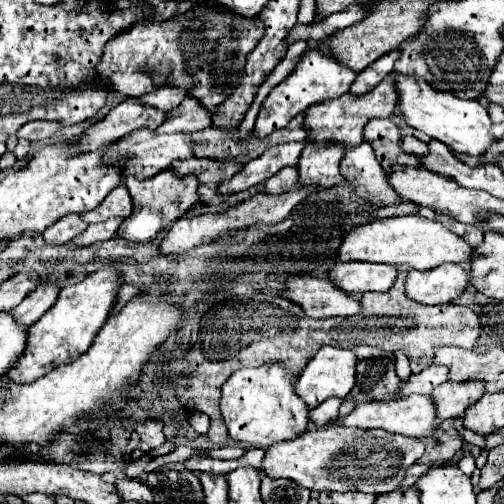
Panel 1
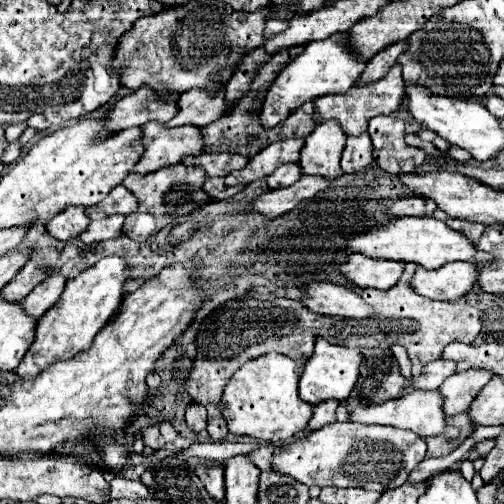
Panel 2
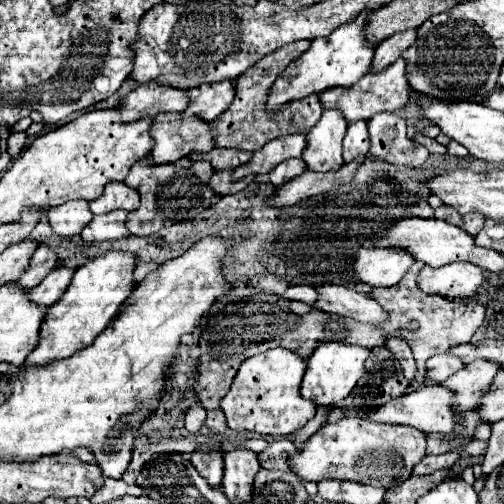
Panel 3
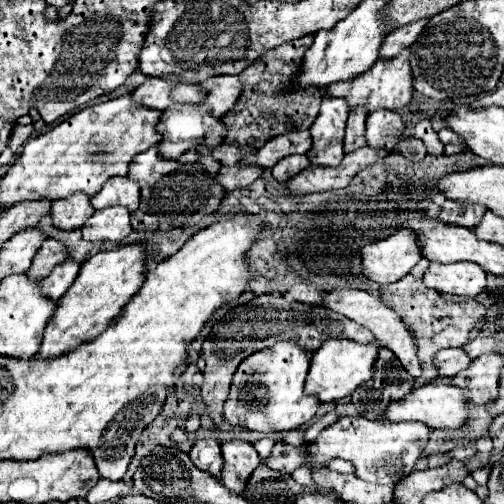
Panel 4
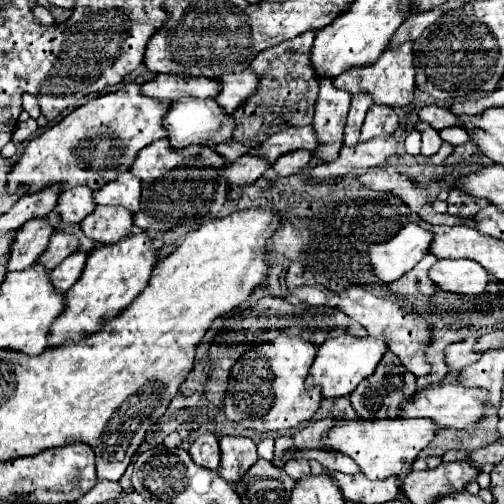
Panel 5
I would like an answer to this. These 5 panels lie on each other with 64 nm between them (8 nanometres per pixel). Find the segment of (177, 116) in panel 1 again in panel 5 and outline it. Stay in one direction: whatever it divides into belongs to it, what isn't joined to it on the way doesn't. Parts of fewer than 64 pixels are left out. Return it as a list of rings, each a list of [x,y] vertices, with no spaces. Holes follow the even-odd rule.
[[[250,68],[242,72],[234,72],[234,74],[224,72],[222,76],[218,76],[218,82],[222,84],[222,88],[214,100],[228,114],[232,114],[258,88],[258,80]]]

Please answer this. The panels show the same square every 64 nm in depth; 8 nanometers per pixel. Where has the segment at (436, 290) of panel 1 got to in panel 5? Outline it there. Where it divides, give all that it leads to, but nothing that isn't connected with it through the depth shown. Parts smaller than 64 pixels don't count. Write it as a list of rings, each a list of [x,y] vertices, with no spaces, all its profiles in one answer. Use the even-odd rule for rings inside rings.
[[[438,260],[428,276],[440,290],[466,296],[482,294],[488,284],[488,272],[474,260]]]

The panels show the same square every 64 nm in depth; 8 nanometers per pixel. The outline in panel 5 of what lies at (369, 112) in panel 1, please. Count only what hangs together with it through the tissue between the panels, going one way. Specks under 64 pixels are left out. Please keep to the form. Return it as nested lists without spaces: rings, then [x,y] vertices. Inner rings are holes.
[[[412,42],[402,44],[400,48],[388,48],[372,66],[352,68],[334,80],[334,86],[346,90],[350,96],[366,92],[372,96],[374,104],[402,108],[414,98],[414,60],[412,60]]]

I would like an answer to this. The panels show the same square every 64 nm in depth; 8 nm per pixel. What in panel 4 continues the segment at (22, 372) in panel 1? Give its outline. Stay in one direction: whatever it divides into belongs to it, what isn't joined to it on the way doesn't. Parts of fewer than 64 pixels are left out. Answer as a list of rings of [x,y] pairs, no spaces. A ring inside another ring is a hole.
[[[140,244],[118,246],[112,250],[102,250],[80,266],[74,284],[58,300],[56,312],[44,328],[44,340],[36,358],[64,356],[72,352],[82,342],[90,342],[104,332],[104,328],[120,314],[124,304],[140,290],[144,284],[144,260],[146,250]]]

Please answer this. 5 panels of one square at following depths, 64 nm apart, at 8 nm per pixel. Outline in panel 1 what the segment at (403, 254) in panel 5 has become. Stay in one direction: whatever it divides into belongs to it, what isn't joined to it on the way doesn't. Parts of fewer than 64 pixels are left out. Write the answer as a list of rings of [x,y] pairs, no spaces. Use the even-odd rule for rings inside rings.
[[[348,262],[348,264],[336,264],[330,270],[332,284],[344,290],[346,294],[384,292],[392,288],[394,278],[396,278],[396,266],[390,264]]]

